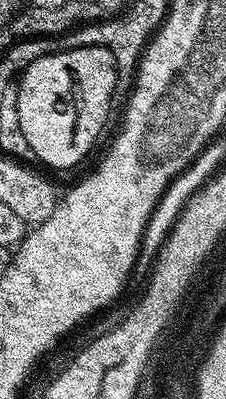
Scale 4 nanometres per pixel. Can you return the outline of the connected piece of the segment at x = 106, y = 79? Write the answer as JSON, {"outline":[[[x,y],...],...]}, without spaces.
{"outline":[[[104,47],[69,49],[33,61],[20,75],[17,113],[36,160],[47,167],[75,167],[99,139],[115,95],[115,58]]]}

